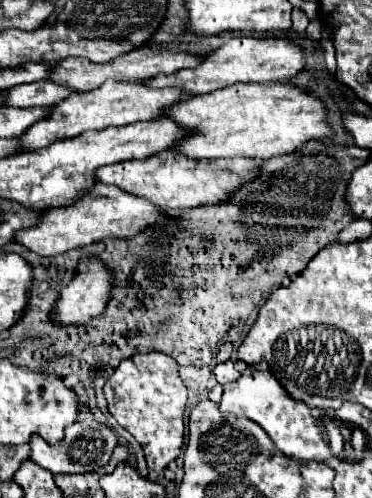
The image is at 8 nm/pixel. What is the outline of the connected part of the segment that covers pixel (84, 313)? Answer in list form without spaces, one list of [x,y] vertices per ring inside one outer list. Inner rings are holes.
[[[83,259],[71,283],[61,291],[53,319],[65,325],[79,325],[97,317],[109,301],[109,287],[113,287],[113,275],[97,259]]]

